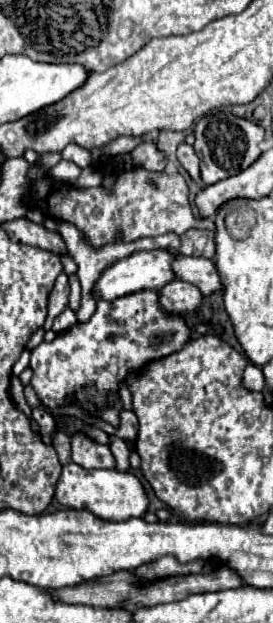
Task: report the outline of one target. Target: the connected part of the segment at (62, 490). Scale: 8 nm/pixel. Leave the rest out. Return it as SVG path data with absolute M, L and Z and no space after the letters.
M67 463L57 481L55 499L71 509L87 509L105 521L125 521L131 517L143 517L149 507L149 497L141 481L131 473L115 469L83 469L77 463Z

